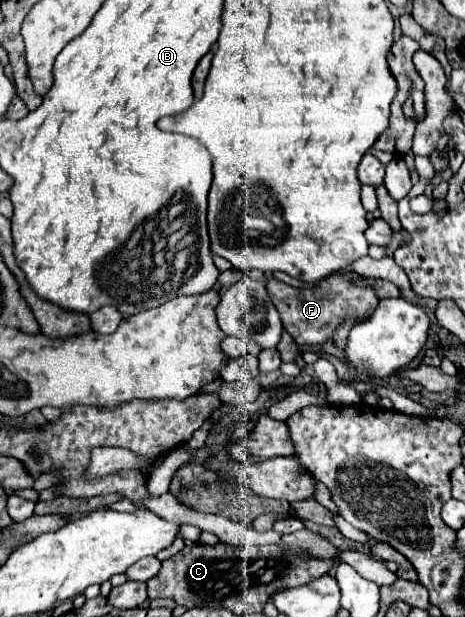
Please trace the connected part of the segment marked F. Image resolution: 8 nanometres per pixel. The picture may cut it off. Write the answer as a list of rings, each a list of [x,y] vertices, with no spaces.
[[[354,273],[330,275],[322,283],[318,283],[318,287],[314,287],[314,289],[296,289],[278,279],[268,281],[266,289],[268,289],[270,301],[274,303],[276,311],[280,313],[284,329],[292,335],[292,339],[300,347],[322,345],[332,339],[332,333],[344,321],[346,315],[358,315],[358,319],[362,319],[362,315],[368,309],[376,309],[378,297],[374,295],[374,291],[356,287],[352,283],[352,277],[358,277],[358,275],[354,275]]]

